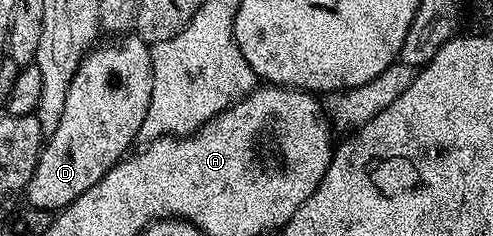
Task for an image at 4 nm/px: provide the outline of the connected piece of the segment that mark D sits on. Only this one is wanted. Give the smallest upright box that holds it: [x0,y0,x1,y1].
[25,33,153,213]

